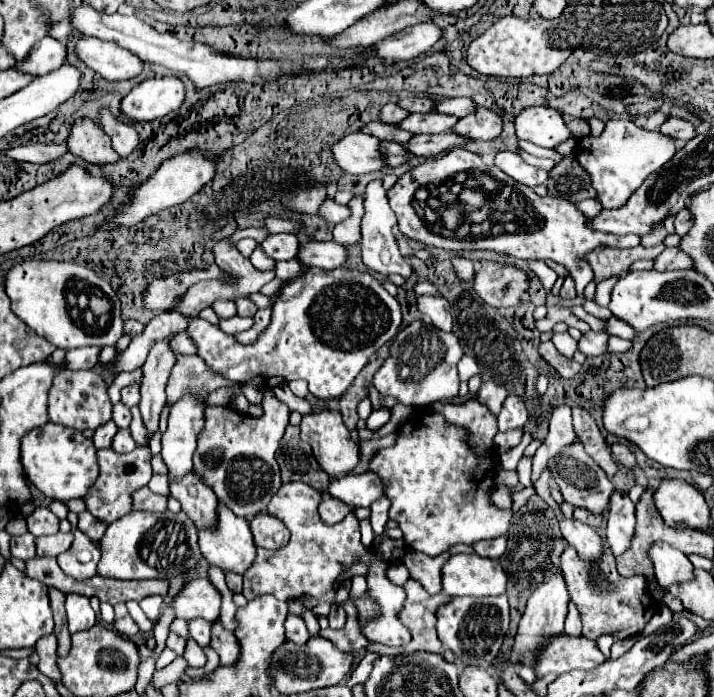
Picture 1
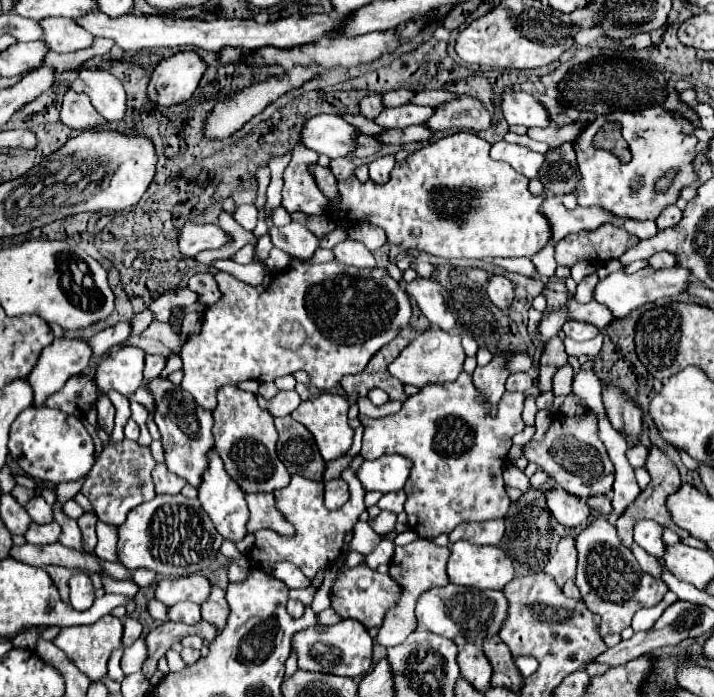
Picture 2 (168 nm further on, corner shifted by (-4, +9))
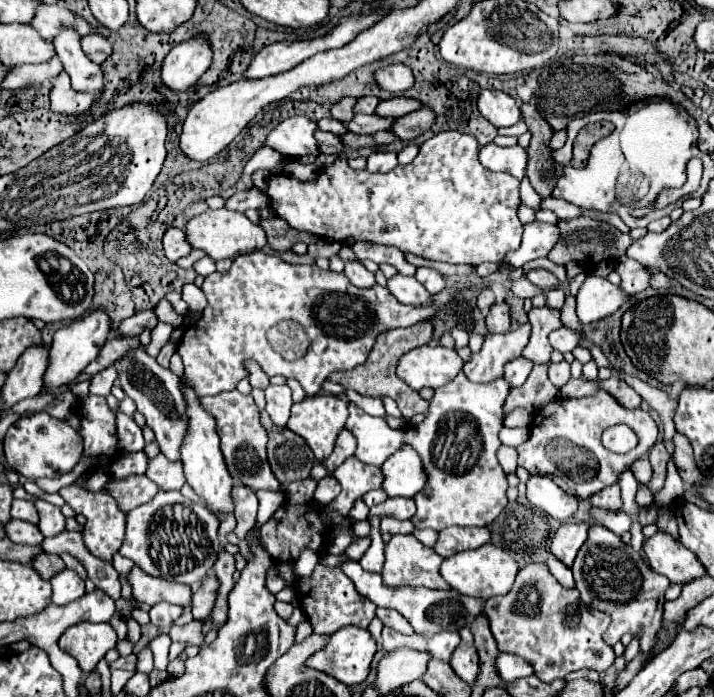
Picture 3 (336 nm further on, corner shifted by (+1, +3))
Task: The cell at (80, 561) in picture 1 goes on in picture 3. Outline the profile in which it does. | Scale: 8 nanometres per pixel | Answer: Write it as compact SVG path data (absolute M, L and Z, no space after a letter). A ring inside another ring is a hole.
M38 500L36 508L40 512L38 528L44 536L58 536L58 534L62 534L62 530L66 530L66 518L58 506L48 504L44 500Z

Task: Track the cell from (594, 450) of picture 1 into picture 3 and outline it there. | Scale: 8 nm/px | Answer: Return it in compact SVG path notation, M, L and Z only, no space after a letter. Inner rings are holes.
M640 458L638 462L634 462L634 464L630 466L630 470L634 472L634 478L636 478L640 484L648 484L648 480L652 478L652 468L650 468L648 458Z

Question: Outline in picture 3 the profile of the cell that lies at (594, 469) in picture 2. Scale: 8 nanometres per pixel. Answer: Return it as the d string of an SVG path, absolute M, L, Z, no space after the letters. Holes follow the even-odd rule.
M606 392L590 398L558 398L534 414L530 438L518 446L518 466L530 474L552 478L564 492L586 500L596 492L616 484L620 474L638 458L642 458L656 442L658 426L642 408L622 410ZM616 424L628 424L638 434L638 446L626 454L610 452L602 446L602 432Z

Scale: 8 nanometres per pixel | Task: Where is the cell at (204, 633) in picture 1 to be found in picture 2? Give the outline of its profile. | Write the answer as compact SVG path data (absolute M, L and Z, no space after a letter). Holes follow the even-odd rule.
M179 602L167 608L167 618L173 622L195 624L201 620L201 610L199 610L199 604L195 602Z

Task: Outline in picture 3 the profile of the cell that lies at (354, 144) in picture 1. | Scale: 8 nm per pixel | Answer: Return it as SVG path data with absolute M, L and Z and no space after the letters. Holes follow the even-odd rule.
M292 116L280 122L266 138L266 146L282 152L290 158L302 158L306 154L318 156L318 142L316 142L318 124L308 116Z

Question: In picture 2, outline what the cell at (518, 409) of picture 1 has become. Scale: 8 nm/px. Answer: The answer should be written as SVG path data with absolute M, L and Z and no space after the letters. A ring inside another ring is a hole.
M515 372L507 378L505 386L509 392L527 392L533 386L533 378L529 372Z

